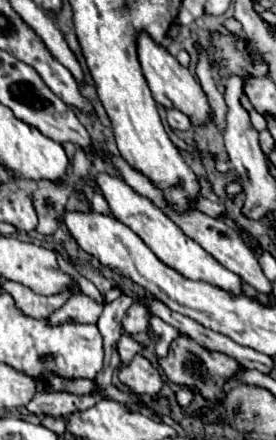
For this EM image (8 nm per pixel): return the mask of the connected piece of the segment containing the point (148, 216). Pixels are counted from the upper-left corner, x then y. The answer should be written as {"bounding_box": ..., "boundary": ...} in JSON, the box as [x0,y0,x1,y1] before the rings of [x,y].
{"bounding_box":[96,172,240,292],"boundary":[[[100,172],[96,174],[96,186],[98,190],[104,194],[108,206],[110,206],[110,214],[120,220],[122,224],[126,224],[128,228],[132,228],[142,240],[144,244],[170,268],[178,270],[180,274],[184,274],[190,280],[204,280],[210,282],[214,286],[220,286],[224,290],[230,292],[240,292],[240,276],[230,272],[228,268],[224,268],[220,262],[216,262],[200,244],[192,242],[192,238],[184,238],[184,234],[180,234],[180,228],[176,226],[176,222],[172,222],[154,202],[148,202],[148,198],[144,198],[142,194],[138,194],[136,190],[132,190],[124,178],[120,176],[112,176],[108,172]]]}

